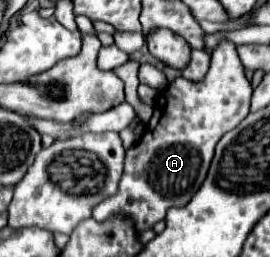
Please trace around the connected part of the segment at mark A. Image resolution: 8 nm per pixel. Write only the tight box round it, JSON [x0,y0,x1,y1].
[92,42,252,232]

